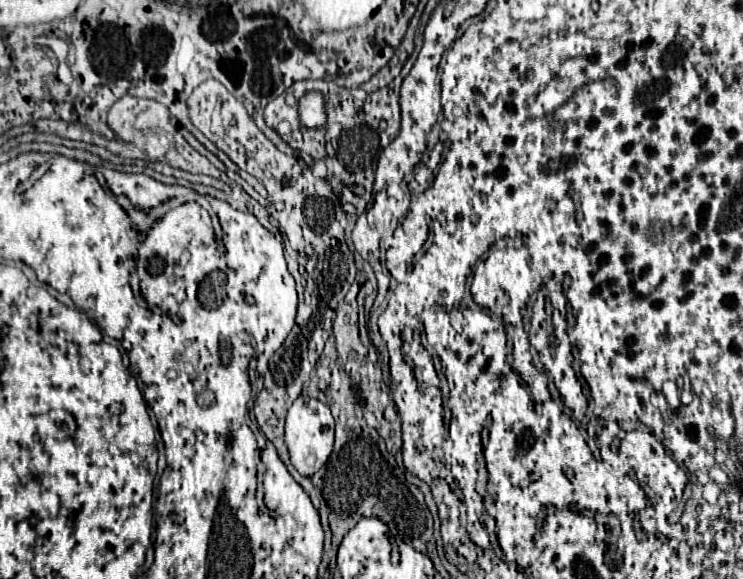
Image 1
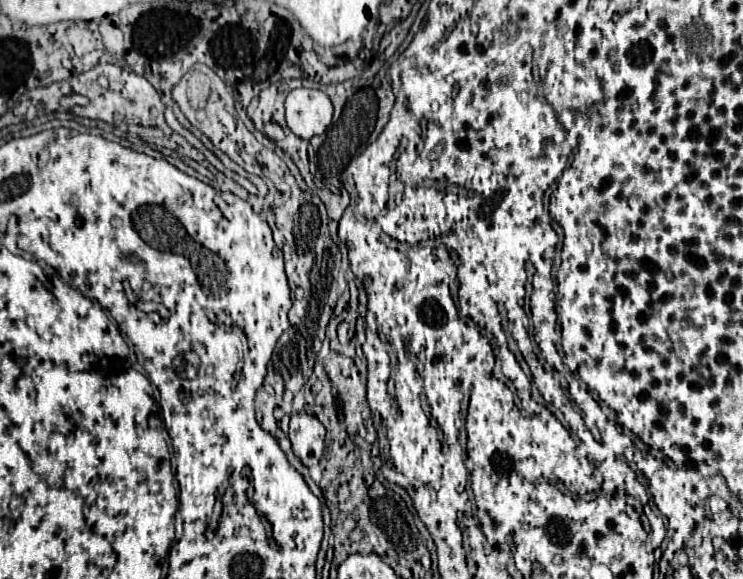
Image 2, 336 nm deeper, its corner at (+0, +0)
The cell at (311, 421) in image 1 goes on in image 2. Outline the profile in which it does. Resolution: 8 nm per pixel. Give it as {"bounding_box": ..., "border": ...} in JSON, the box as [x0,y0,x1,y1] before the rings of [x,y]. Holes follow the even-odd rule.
{"bounding_box":[290,414,324,466],"border":[[[296,414],[290,420],[290,440],[304,466],[316,466],[324,452],[324,426],[316,416]]]}

